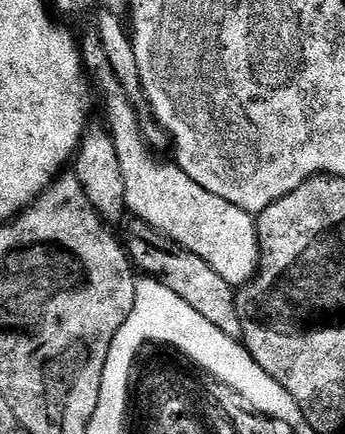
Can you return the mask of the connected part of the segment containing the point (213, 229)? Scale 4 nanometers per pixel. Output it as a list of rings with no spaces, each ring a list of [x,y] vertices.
[[[97,34],[81,36],[80,50],[89,82],[106,102],[104,123],[114,139],[116,157],[120,157],[127,212],[135,219],[144,220],[160,234],[167,235],[173,243],[179,243],[184,249],[196,253],[196,257],[212,265],[212,269],[216,269],[216,273],[220,273],[220,277],[224,277],[230,287],[245,287],[258,274],[260,266],[255,216],[232,205],[232,201],[224,201],[224,197],[216,197],[216,193],[208,193],[208,189],[196,185],[188,173],[179,169],[177,162],[161,163],[163,160],[156,157],[141,137],[136,109],[117,81]]]

